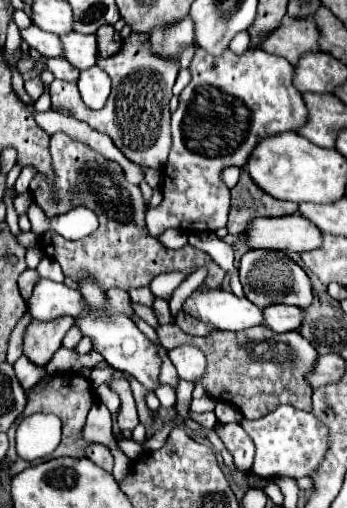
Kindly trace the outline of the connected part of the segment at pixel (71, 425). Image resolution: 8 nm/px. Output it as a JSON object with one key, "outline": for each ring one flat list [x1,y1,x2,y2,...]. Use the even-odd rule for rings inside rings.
{"outline":[[60,372,60,374,54,374,44,388,32,386,30,390,26,390,26,398,28,398,28,404,26,404,26,410,22,412,24,416,34,414,34,412,46,412,46,414,56,414,62,420,62,442,52,456,82,458,84,456,84,446,88,442,82,440,80,432,82,432,82,426,86,422,88,410,96,402,94,390,90,390,90,380,80,376,78,372]]}

